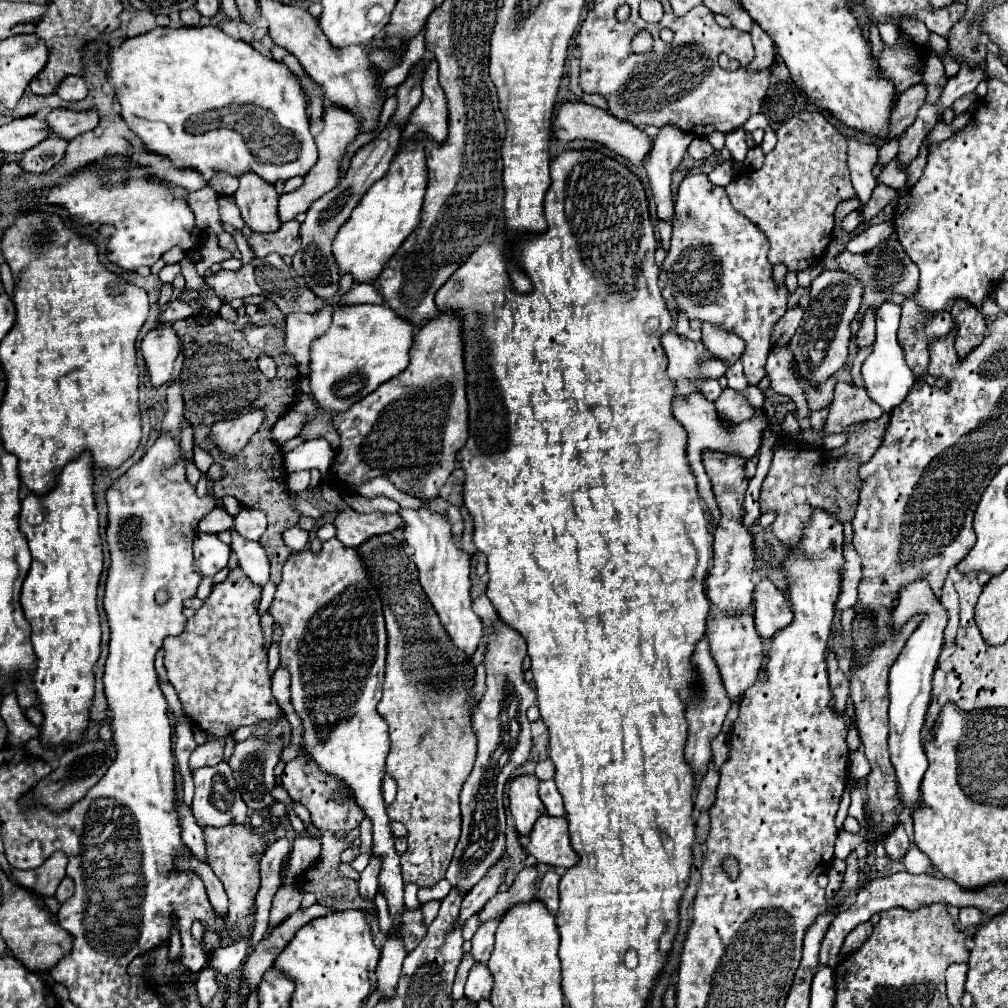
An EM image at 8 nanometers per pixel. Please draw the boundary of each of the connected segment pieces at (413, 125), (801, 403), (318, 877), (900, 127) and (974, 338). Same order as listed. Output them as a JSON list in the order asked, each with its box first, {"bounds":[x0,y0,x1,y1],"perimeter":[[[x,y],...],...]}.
[{"bounds":[399,60,449,148],"perimeter":[[[431,60],[423,76],[423,100],[419,102],[419,106],[411,112],[407,120],[407,126],[403,128],[403,134],[401,134],[399,148],[403,146],[407,138],[419,132],[425,132],[437,144],[443,144],[443,140],[447,140],[447,132],[449,132],[447,98],[445,98],[443,88],[439,86],[437,76],[439,76],[437,62]]]},{"bounds":[767,346,809,418],"perimeter":[[[787,346],[773,348],[773,352],[767,358],[767,376],[771,380],[771,388],[777,394],[789,396],[795,402],[797,418],[807,418],[809,406],[805,400],[805,392],[797,382],[795,370],[793,370],[793,354],[787,350]]]},{"bounds":[297,828,377,916],"perimeter":[[[355,828],[347,834],[345,840],[337,840],[337,838],[335,838],[335,833],[329,831],[324,832],[321,836],[322,850],[319,857],[320,861],[316,861],[313,866],[307,868],[307,874],[309,874],[309,880],[307,880],[307,882],[299,882],[299,878],[297,878],[297,886],[299,886],[299,888],[305,888],[307,892],[313,892],[313,894],[317,896],[317,904],[327,904],[327,908],[331,908],[331,910],[343,912],[343,910],[357,908],[357,910],[375,912],[375,916],[377,916],[377,906],[375,906],[375,902],[361,898],[357,882],[349,880],[345,876],[339,874],[341,852],[347,850],[347,848],[351,846],[351,842],[359,837],[359,834],[359,829]]]},{"bounds":[889,84,927,138],"perimeter":[[[915,84],[899,96],[899,100],[891,112],[889,138],[899,138],[915,122],[919,108],[925,104],[925,96],[927,96],[925,84]]]},{"bounds":[947,300,987,358],"perimeter":[[[953,300],[951,308],[947,308],[947,312],[957,322],[959,330],[957,330],[957,338],[955,338],[955,350],[963,358],[981,344],[985,328],[987,328],[985,316],[981,314],[979,308],[975,308],[967,300]]]}]

